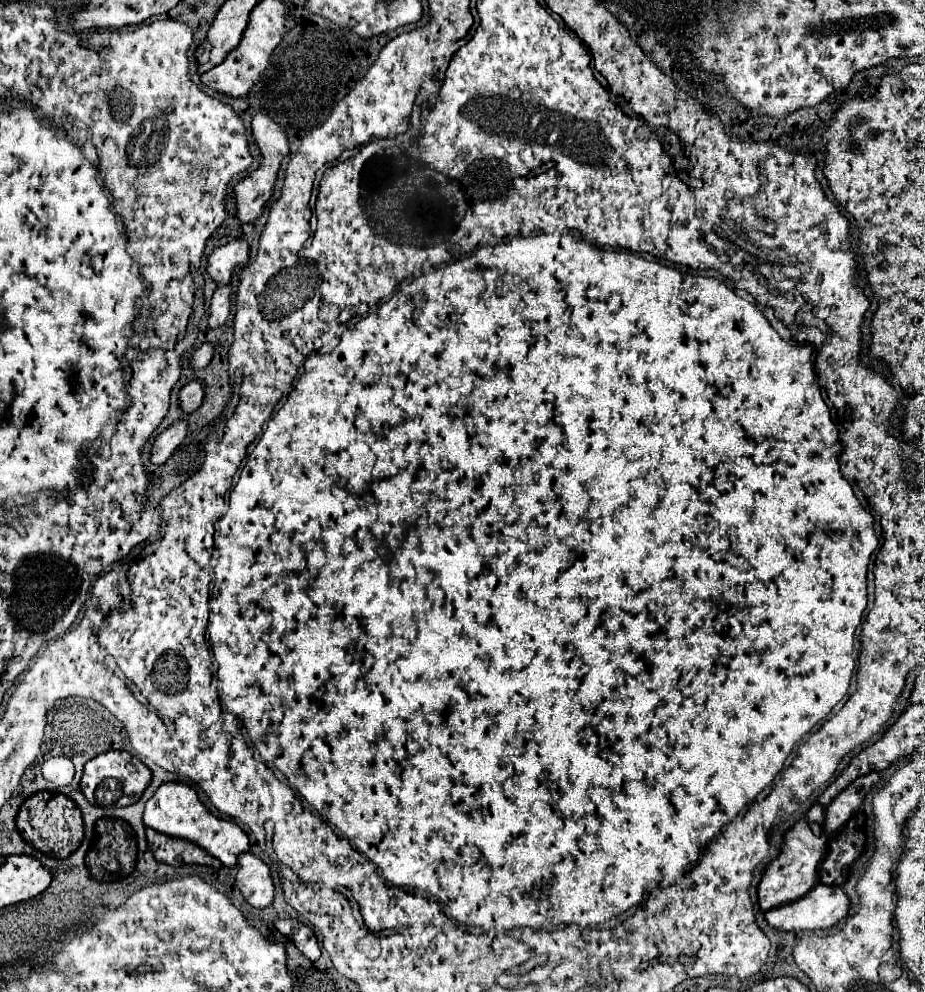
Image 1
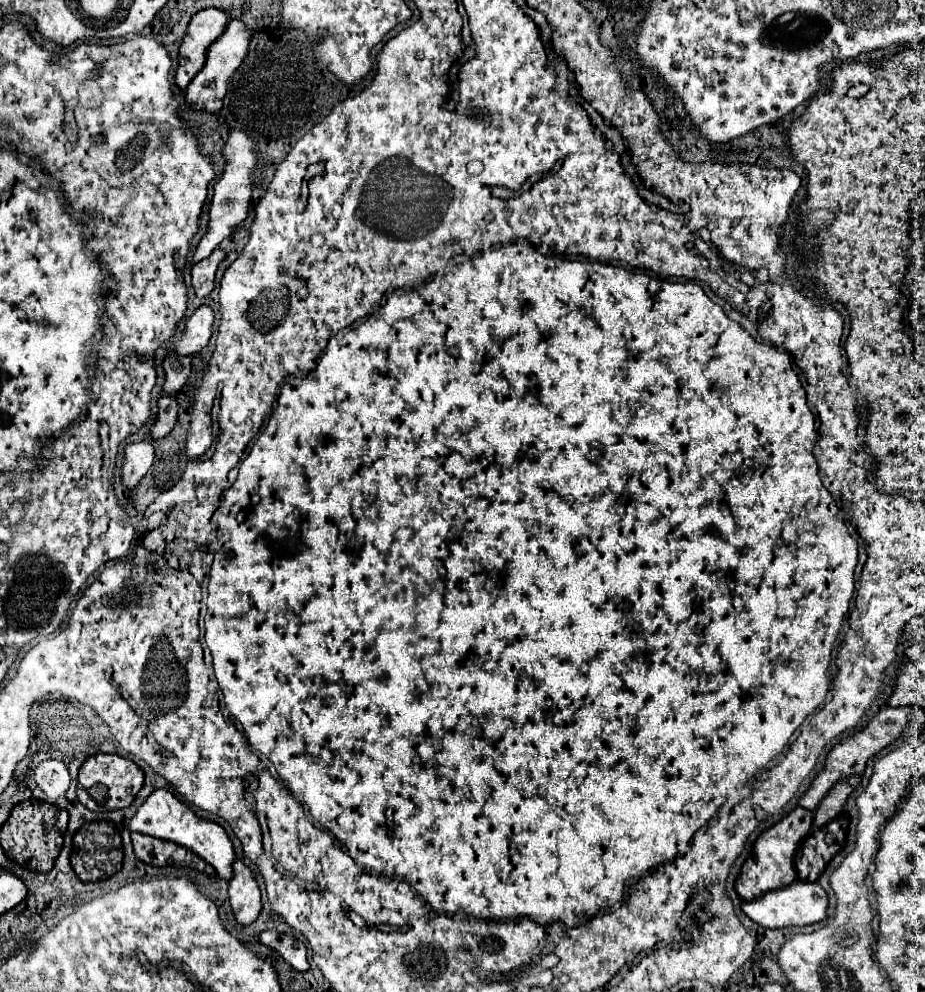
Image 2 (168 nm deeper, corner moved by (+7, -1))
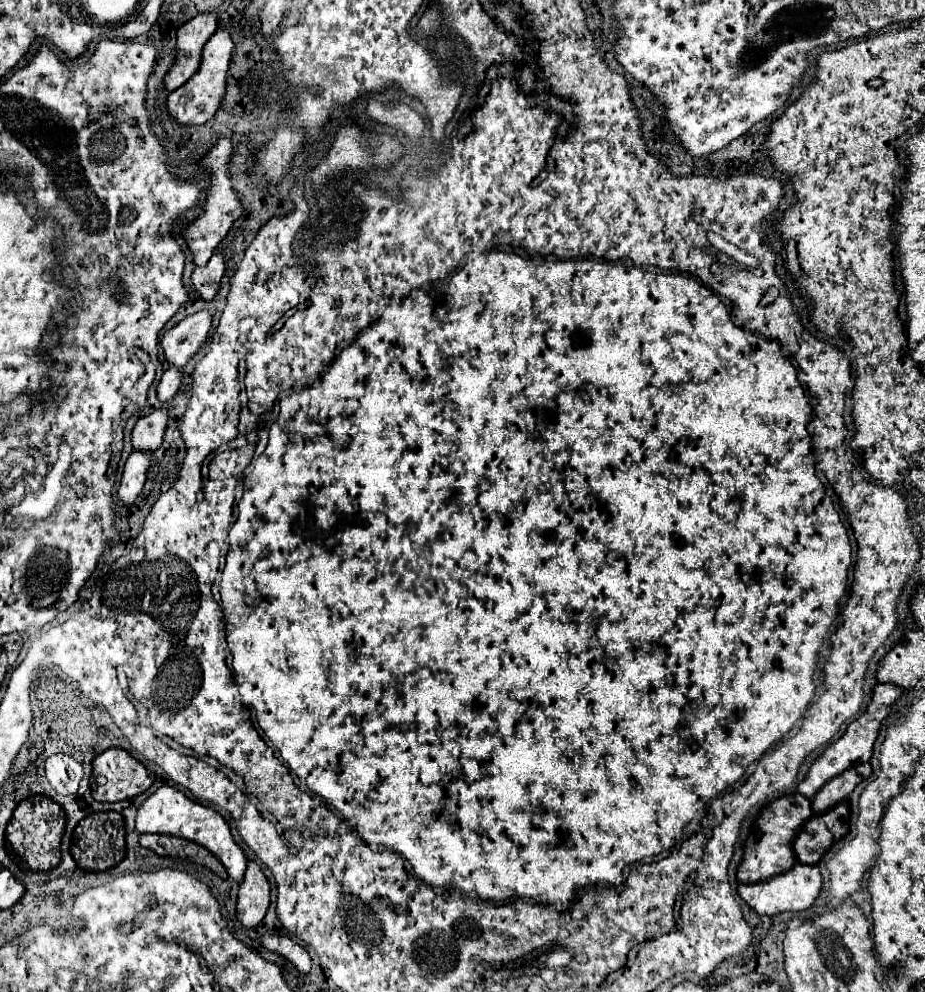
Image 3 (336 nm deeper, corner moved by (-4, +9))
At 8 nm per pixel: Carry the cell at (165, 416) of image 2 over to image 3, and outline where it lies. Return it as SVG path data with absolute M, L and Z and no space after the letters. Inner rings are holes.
M159 409L153 411L151 415L145 415L137 421L133 435L131 435L131 443L133 443L133 451L155 451L157 447L161 447L163 441L163 433L169 421L169 413L167 409Z

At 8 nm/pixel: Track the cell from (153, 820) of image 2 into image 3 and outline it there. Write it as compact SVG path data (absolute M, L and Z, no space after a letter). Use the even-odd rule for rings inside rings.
M163 785L159 787L137 811L137 831L139 833L161 833L161 835L175 835L175 837L183 837L189 839L193 843L199 843L201 847L205 847L207 851L211 851L227 869L229 877L237 883L243 881L243 873L247 867L247 859L245 853L241 851L241 847L233 841L229 825L225 823L225 819L209 809L203 807L191 799L187 799L181 791Z

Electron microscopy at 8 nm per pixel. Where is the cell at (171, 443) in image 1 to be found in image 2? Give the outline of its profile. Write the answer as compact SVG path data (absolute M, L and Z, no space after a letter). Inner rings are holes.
M150 441L130 443L124 453L124 467L122 467L122 483L132 489L140 483L140 479L146 475L150 465L154 463L154 447Z

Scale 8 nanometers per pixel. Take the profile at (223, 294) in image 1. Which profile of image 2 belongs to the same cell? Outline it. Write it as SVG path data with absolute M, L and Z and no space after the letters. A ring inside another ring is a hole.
M200 305L194 315L186 323L186 331L182 339L176 343L178 355L194 355L200 349L204 349L210 341L214 325L214 309L210 305Z

